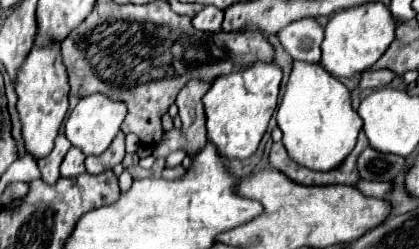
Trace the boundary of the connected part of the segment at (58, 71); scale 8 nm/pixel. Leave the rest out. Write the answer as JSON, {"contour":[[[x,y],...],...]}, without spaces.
{"contour":[[[32,47],[28,59],[20,67],[16,93],[18,93],[16,109],[22,123],[22,139],[26,151],[34,159],[42,159],[52,151],[54,139],[68,113],[68,79],[60,47]]]}

